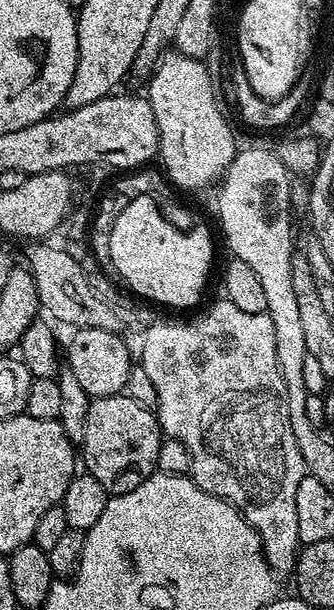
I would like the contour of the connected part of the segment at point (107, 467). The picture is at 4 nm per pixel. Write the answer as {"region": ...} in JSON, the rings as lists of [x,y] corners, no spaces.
{"region":[[[125,393],[91,398],[80,444],[84,471],[100,481],[109,496],[132,493],[149,475],[158,471],[157,455],[164,440],[158,416],[144,405],[136,405]]]}

